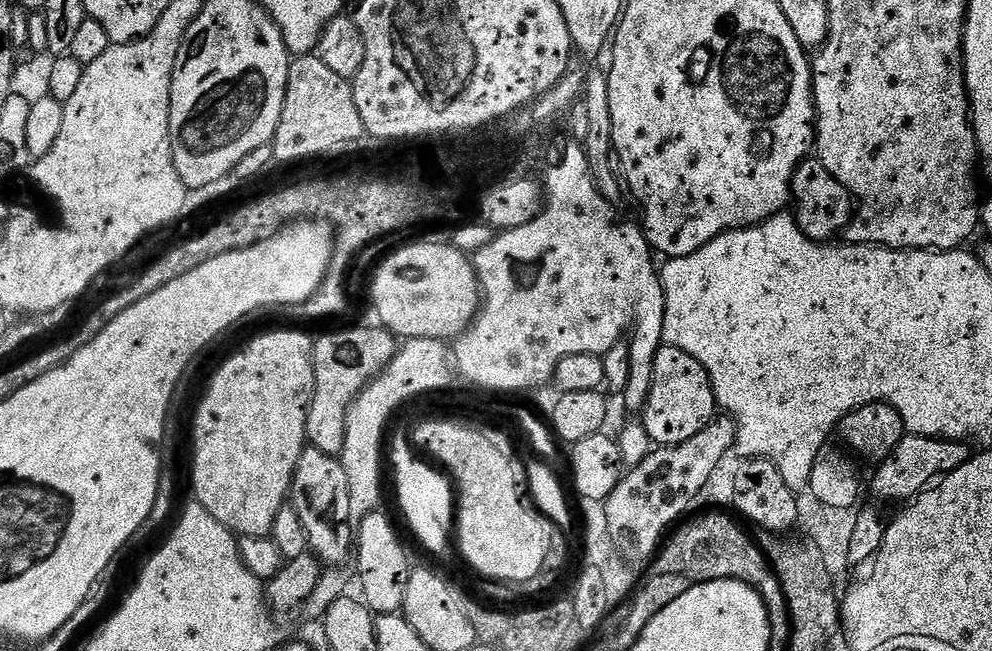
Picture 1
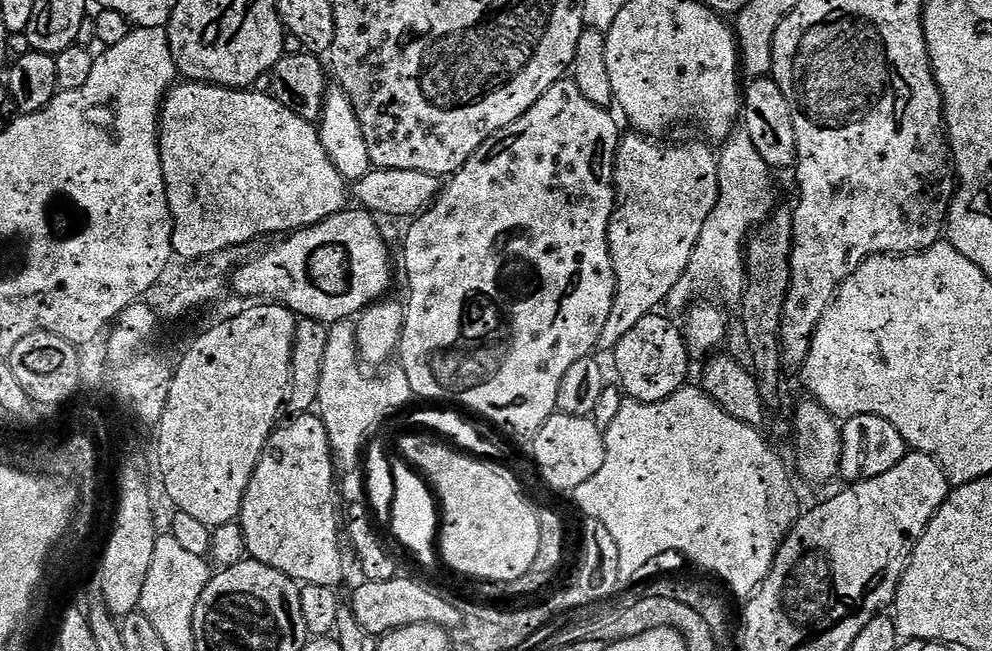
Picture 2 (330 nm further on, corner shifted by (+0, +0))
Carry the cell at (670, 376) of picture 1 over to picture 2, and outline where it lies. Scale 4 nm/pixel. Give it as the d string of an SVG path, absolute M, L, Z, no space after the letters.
M660 315L644 316L642 322L638 322L638 326L633 326L616 347L614 359L616 359L617 378L615 379L629 400L662 402L689 383L690 353L688 344L684 341L681 325L671 324L666 317Z

